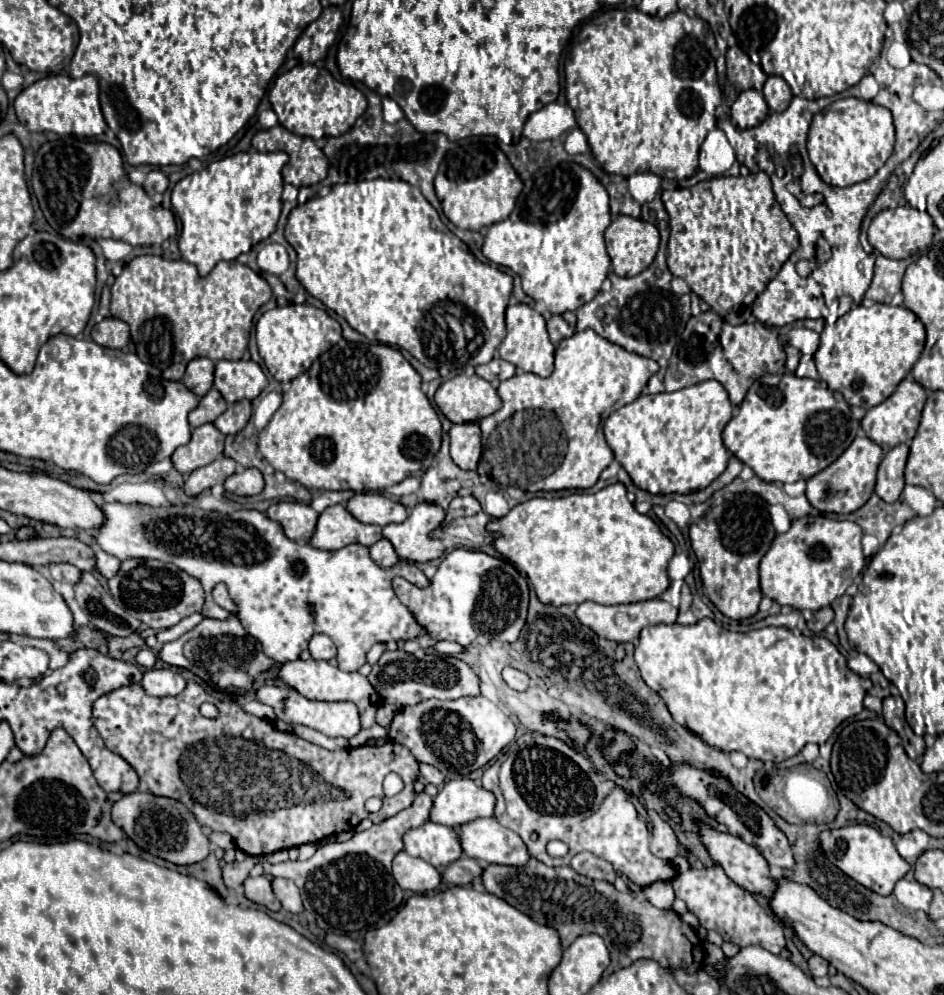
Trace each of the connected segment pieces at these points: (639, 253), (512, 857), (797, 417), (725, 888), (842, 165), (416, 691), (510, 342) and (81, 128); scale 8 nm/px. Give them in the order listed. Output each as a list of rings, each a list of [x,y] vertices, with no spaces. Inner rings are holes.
[[[618,215],[606,229],[606,249],[612,259],[612,271],[620,277],[642,273],[658,251],[658,229],[642,219]]]
[[[480,817],[454,827],[462,851],[480,863],[526,865],[526,845],[494,817]]]
[[[794,373],[784,375],[764,375],[756,379],[740,403],[740,411],[730,423],[724,427],[722,439],[730,453],[734,453],[744,465],[752,467],[752,471],[764,481],[780,481],[794,483],[798,479],[810,479],[832,461],[836,461],[856,437],[860,421],[856,421],[850,413],[848,403],[840,393],[826,389],[820,381],[800,379]]]
[[[714,865],[712,869],[688,869],[672,881],[672,887],[676,891],[676,897],[688,905],[688,911],[698,917],[700,925],[704,929],[718,931],[724,941],[730,941],[738,947],[760,945],[774,955],[780,955],[780,951],[784,949],[786,941],[782,923],[772,913],[766,913],[746,889],[728,879],[728,875],[718,865]]]
[[[838,99],[812,119],[808,131],[808,155],[818,175],[836,187],[848,187],[872,177],[890,157],[896,141],[892,113],[872,101]]]
[[[396,649],[396,651],[384,651],[384,655],[372,665],[372,671],[368,675],[370,685],[376,689],[380,699],[394,707],[406,707],[416,705],[424,699],[458,699],[468,695],[478,695],[478,677],[476,673],[458,657],[450,655],[436,655],[426,653],[422,659],[416,659],[414,655]]]
[[[514,303],[506,309],[506,329],[508,333],[498,349],[500,357],[522,371],[548,377],[554,371],[554,345],[548,339],[544,317],[526,303]]]
[[[62,73],[42,77],[40,81],[22,89],[14,101],[14,109],[18,121],[28,131],[54,131],[58,135],[78,137],[98,137],[106,131],[106,121],[102,117],[98,101],[98,79],[94,75],[84,75],[80,79],[72,79]]]

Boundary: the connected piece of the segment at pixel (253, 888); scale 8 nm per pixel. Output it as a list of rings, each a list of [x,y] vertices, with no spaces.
[[[264,875],[248,877],[244,881],[244,895],[250,901],[268,907],[270,911],[278,911],[280,909],[280,901],[276,901],[276,897],[272,893],[272,885],[270,885],[270,881]]]

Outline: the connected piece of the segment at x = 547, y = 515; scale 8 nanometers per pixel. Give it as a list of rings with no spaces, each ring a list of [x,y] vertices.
[[[622,483],[608,485],[598,493],[572,493],[558,499],[530,499],[510,509],[508,515],[490,521],[486,529],[500,533],[494,541],[496,551],[528,575],[538,599],[548,605],[578,605],[582,601],[596,601],[600,605],[636,603],[654,599],[668,589],[666,569],[670,557],[674,555],[674,543],[648,515],[634,509]]]

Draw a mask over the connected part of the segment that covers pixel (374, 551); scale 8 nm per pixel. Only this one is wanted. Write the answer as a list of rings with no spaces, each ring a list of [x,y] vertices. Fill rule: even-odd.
[[[380,539],[370,547],[370,557],[380,565],[380,567],[392,567],[398,561],[398,555],[388,539]]]

